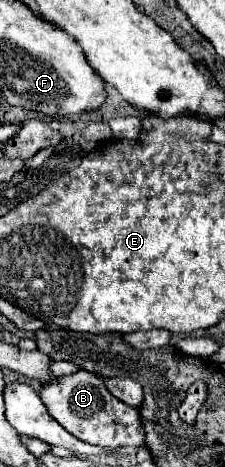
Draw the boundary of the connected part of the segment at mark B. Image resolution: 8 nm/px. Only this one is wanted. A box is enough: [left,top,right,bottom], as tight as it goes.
[41,371,145,447]

